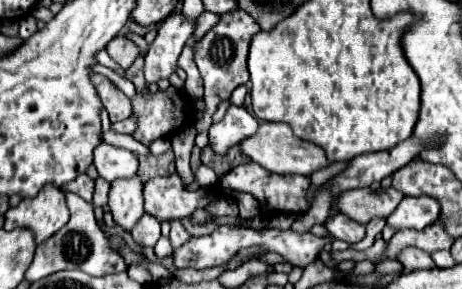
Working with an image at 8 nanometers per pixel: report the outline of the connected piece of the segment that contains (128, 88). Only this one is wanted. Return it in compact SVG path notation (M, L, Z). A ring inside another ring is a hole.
M101 64L94 65L92 67L94 73L100 73L105 75L114 85L116 85L123 93L125 93L129 98L136 94L136 89L133 83L128 79L119 76L114 70L103 66Z

